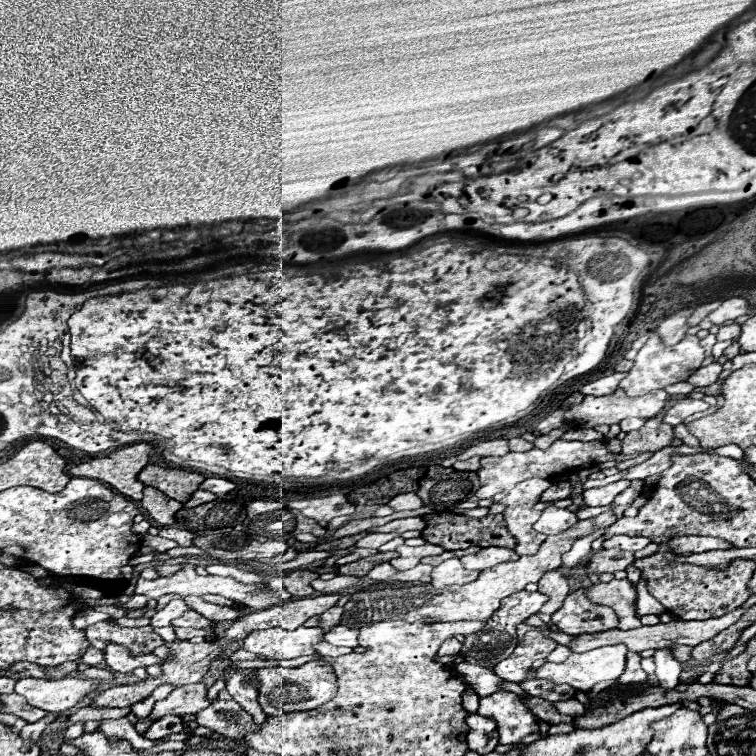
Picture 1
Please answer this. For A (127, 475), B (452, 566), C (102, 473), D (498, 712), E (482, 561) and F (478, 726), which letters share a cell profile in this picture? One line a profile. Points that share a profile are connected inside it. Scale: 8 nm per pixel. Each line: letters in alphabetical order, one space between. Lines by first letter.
A C
B
D
E
F

